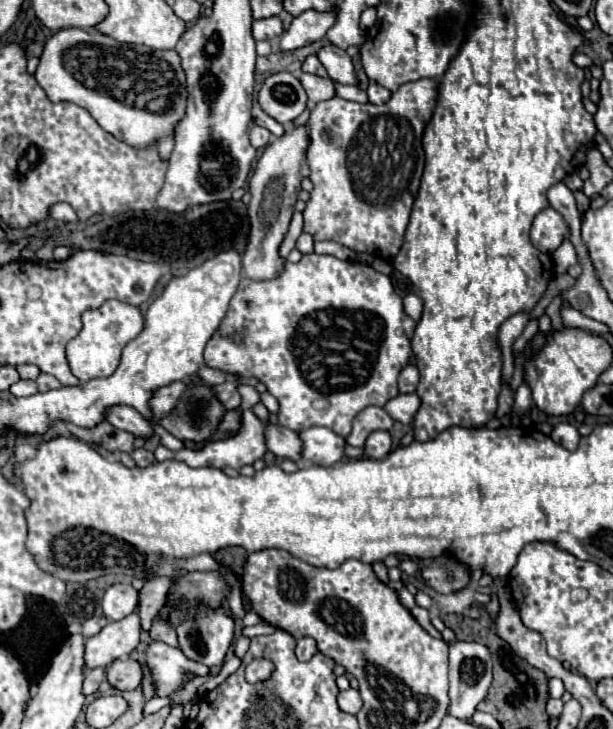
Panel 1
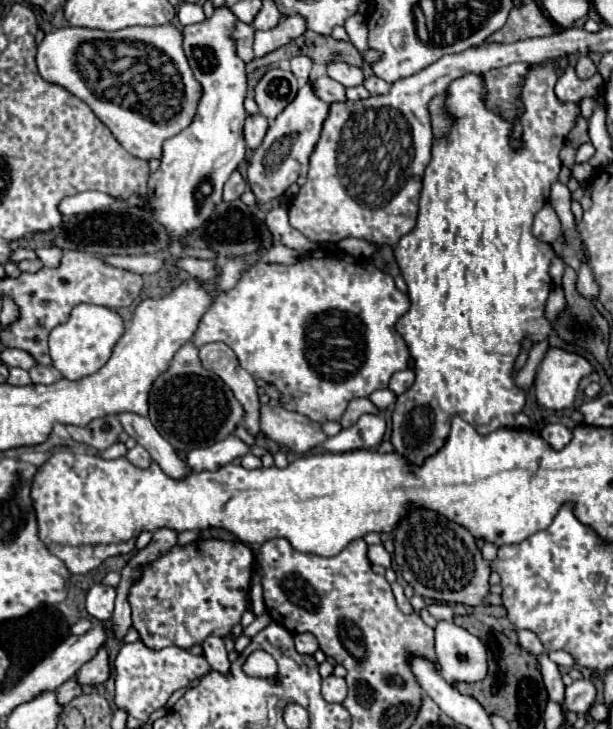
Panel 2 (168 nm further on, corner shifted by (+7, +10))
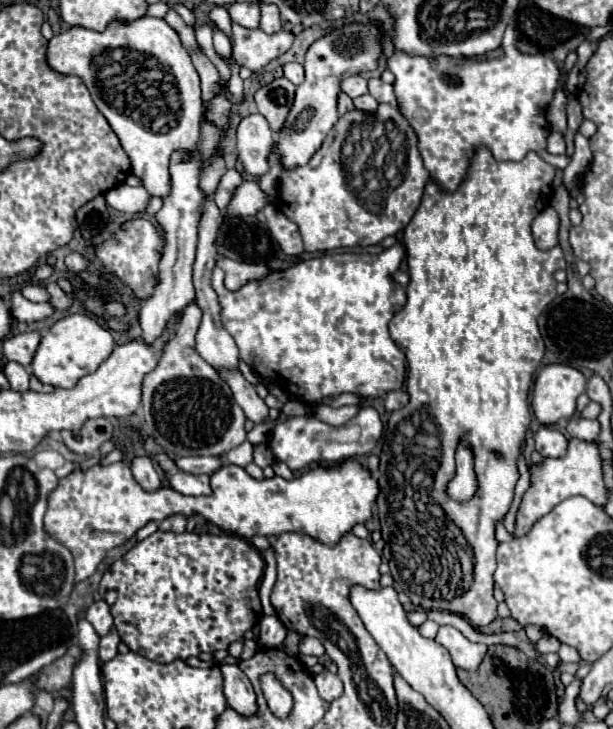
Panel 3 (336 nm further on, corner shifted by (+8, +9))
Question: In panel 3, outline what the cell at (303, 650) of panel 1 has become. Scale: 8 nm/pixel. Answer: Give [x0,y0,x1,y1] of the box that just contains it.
[299,637,325,657]

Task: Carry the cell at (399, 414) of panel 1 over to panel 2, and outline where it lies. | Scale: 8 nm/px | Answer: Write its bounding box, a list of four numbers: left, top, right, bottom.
[368,388,396,410]

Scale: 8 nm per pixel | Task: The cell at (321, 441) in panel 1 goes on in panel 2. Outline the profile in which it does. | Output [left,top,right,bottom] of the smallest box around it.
[260,404,326,454]

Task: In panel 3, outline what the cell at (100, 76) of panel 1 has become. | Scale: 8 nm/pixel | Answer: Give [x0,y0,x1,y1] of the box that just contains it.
[47,17,201,197]

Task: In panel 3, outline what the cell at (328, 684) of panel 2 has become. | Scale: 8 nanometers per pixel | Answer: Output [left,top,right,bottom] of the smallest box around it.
[315,671,343,703]

